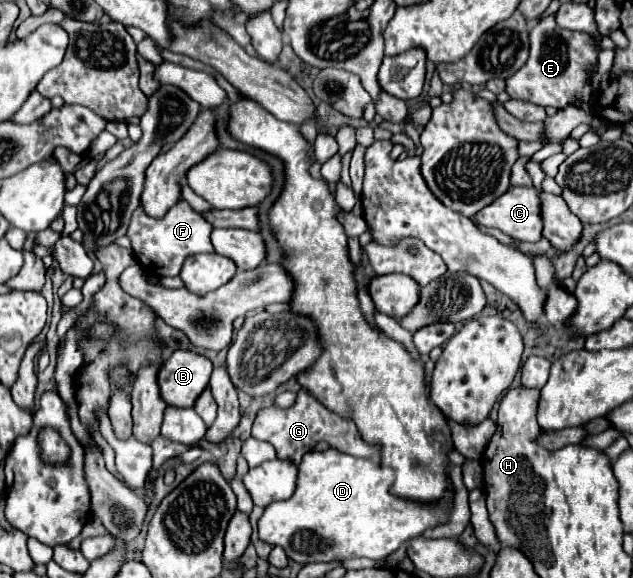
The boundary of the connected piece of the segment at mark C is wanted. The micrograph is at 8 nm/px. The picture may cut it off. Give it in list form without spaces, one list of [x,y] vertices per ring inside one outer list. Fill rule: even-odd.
[[[512,186],[506,194],[476,214],[476,222],[486,228],[498,228],[504,234],[522,240],[538,242],[540,234],[540,192],[532,188]]]

